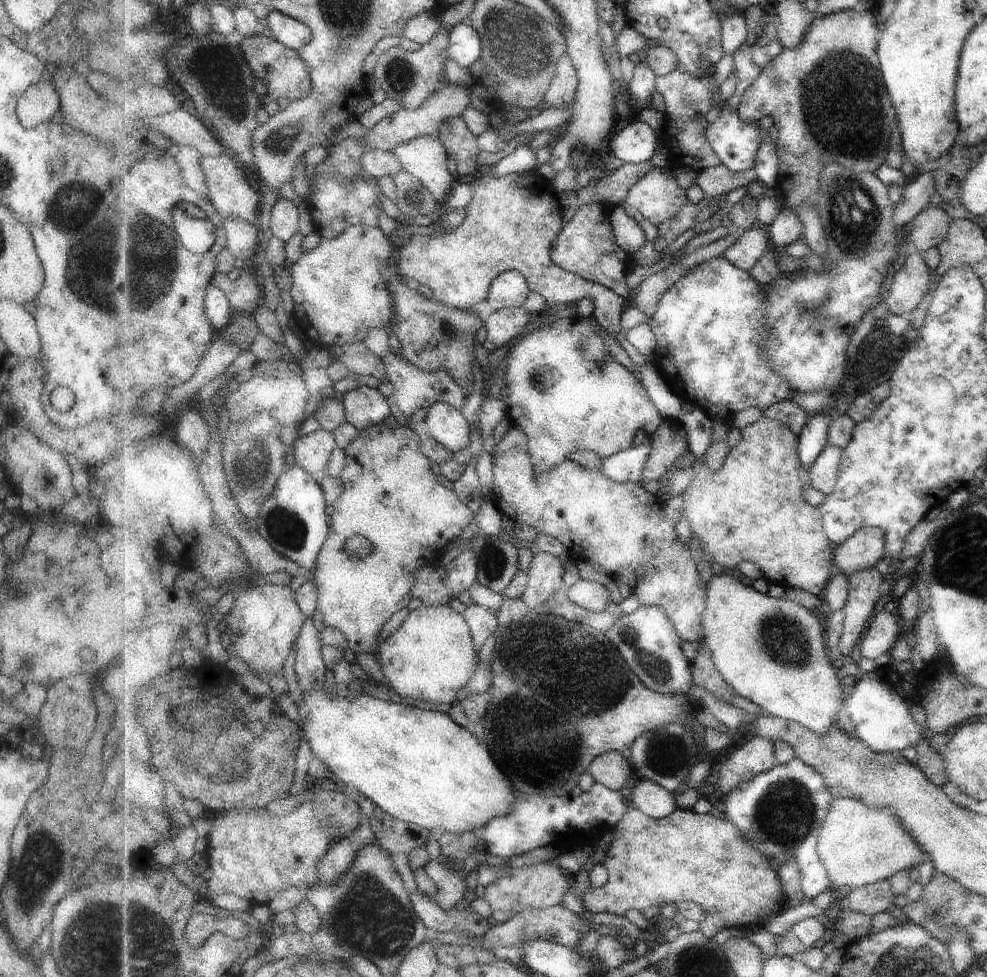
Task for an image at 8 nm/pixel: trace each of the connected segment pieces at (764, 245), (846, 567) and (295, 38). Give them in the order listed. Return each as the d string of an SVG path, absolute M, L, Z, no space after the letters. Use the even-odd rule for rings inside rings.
M759 224L747 230L742 235L742 238L724 252L724 256L734 262L736 266L752 272L758 262L766 256L769 250L775 249L770 233L764 228L760 228Z
M864 527L838 546L835 563L848 575L874 568L888 556L888 538L882 528Z
M274 11L269 14L268 19L270 33L290 48L300 51L306 44L310 45L310 42L314 40L314 30L289 14Z

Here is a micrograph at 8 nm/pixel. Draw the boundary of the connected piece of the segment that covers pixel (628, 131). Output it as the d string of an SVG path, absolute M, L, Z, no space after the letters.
M632 120L621 132L614 133L608 155L614 155L627 163L644 164L654 158L662 138L664 135L658 134L650 124Z

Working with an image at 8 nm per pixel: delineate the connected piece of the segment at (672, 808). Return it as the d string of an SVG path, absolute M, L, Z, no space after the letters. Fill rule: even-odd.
M636 779L636 786L630 798L634 807L655 819L662 820L679 809L677 794L652 780Z

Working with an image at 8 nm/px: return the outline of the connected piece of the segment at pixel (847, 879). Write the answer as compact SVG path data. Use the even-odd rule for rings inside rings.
M848 797L835 798L832 802L832 808L822 828L818 846L820 858L824 860L835 888L844 886L854 890L884 879L891 879L898 872L917 868L928 859L924 848L918 844L918 840L912 836L912 832L906 828L904 820L894 808L870 808L868 803Z

